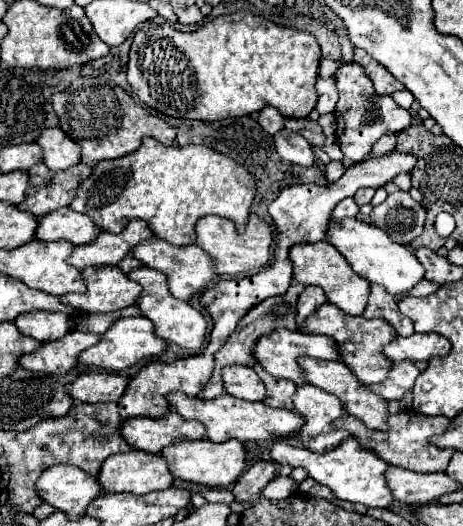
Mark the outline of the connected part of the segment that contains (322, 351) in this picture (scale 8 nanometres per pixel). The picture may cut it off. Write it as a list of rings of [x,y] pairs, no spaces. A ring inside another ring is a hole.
[[[275,330],[267,336],[263,336],[263,340],[259,340],[259,344],[255,346],[255,358],[257,362],[263,364],[263,368],[273,374],[275,378],[285,378],[285,380],[291,380],[295,382],[297,388],[305,386],[307,380],[305,380],[305,372],[299,364],[299,358],[303,356],[313,356],[313,358],[319,358],[319,360],[341,360],[341,352],[339,352],[339,346],[333,338],[329,336],[323,336],[323,334],[305,334],[301,330],[295,330],[295,332],[289,332],[289,330]]]

